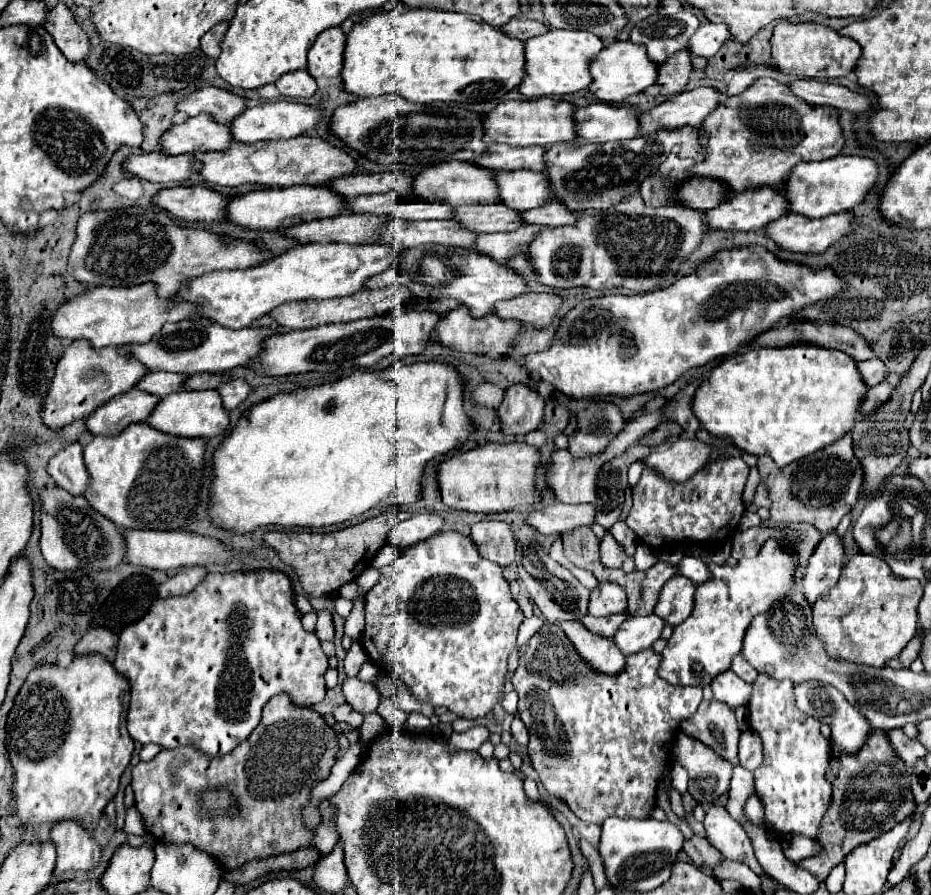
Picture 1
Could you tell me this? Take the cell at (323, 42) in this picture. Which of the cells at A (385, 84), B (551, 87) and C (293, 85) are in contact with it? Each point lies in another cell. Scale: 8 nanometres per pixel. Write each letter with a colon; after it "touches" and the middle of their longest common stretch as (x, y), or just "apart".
A: touches (343, 54)
B: apart
C: touches (309, 73)

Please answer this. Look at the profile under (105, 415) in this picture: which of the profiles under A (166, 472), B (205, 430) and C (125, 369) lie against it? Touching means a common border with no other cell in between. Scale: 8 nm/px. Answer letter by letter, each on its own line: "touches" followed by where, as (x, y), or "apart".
A: touches (120, 432)
B: touches (153, 409)
C: touches (110, 400)

